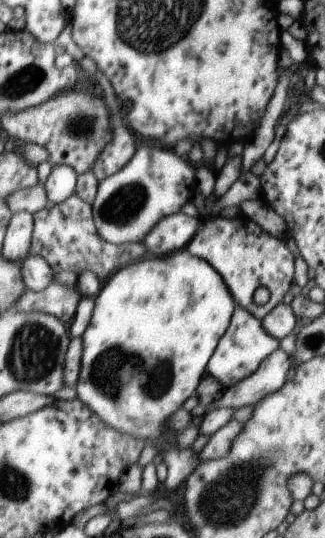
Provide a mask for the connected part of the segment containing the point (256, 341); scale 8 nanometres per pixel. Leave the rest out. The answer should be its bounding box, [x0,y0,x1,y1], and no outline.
[207,307,279,389]

